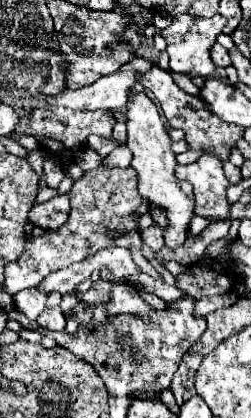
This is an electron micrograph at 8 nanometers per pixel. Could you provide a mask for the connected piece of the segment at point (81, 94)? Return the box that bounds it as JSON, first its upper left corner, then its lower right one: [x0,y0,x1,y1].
[54,58,152,110]

